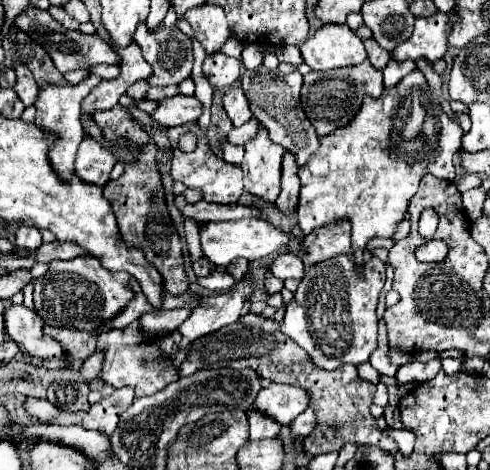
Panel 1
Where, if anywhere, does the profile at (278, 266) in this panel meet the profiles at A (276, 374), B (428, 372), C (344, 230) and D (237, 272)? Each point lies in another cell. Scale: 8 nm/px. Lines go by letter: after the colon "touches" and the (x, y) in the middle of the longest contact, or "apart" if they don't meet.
A: apart
B: apart
C: touches (303, 263)
D: apart

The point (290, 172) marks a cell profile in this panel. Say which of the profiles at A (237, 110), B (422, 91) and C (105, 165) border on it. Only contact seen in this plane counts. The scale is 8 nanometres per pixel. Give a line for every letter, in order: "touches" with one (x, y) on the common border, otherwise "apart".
A: apart
B: touches (299, 187)
C: apart

